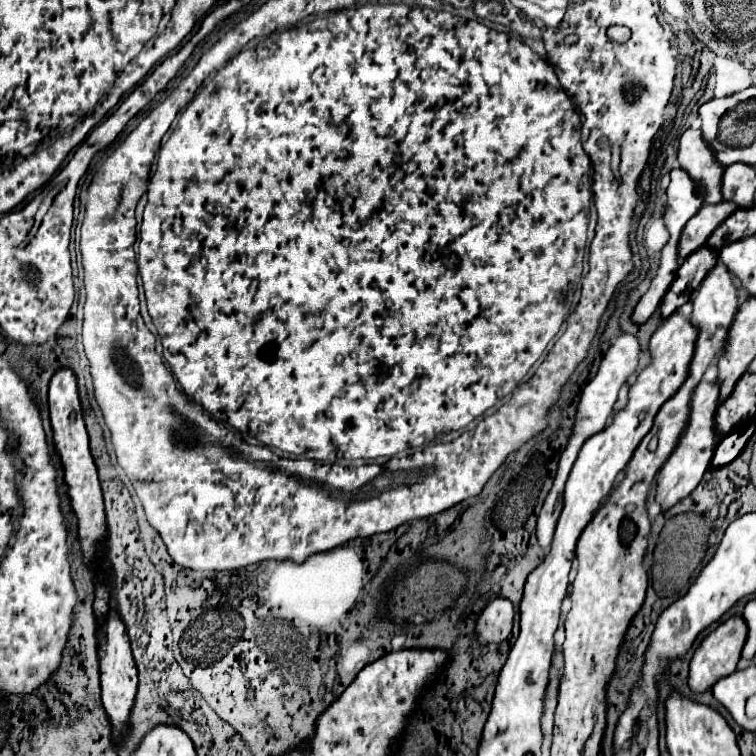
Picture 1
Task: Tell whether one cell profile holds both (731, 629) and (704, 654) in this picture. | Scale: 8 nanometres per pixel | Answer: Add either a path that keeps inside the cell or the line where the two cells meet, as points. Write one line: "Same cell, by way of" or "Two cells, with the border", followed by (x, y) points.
Same cell, by way of (716, 640)

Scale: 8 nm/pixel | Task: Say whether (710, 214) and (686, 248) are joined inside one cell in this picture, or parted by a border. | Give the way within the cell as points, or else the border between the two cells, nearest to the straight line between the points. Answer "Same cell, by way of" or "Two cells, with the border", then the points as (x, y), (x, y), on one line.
Same cell, by way of (692, 244)

